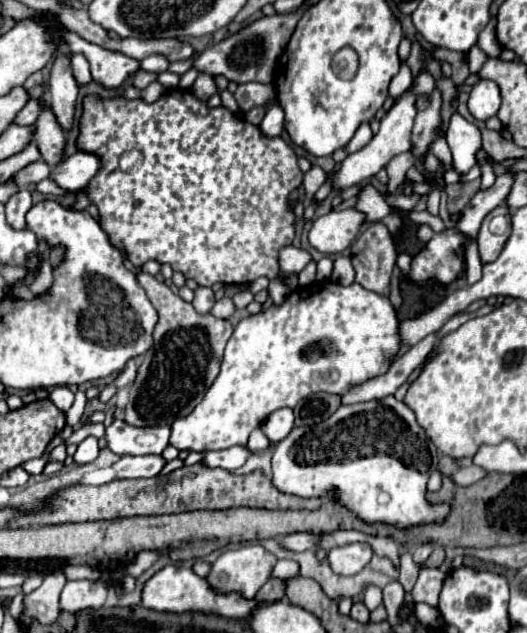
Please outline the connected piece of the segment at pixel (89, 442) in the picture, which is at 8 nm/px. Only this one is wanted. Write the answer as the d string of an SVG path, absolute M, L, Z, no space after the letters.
M87 437L77 445L77 453L73 455L73 459L75 459L75 463L85 465L85 463L95 461L97 455L99 455L99 439L97 437Z

